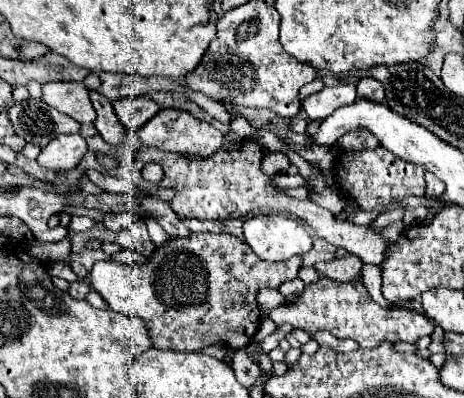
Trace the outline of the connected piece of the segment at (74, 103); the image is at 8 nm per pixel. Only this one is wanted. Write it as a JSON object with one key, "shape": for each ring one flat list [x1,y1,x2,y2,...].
{"shape":[[49,82,43,84,43,100,55,110,75,118,79,124,93,124,95,110,83,82]]}

